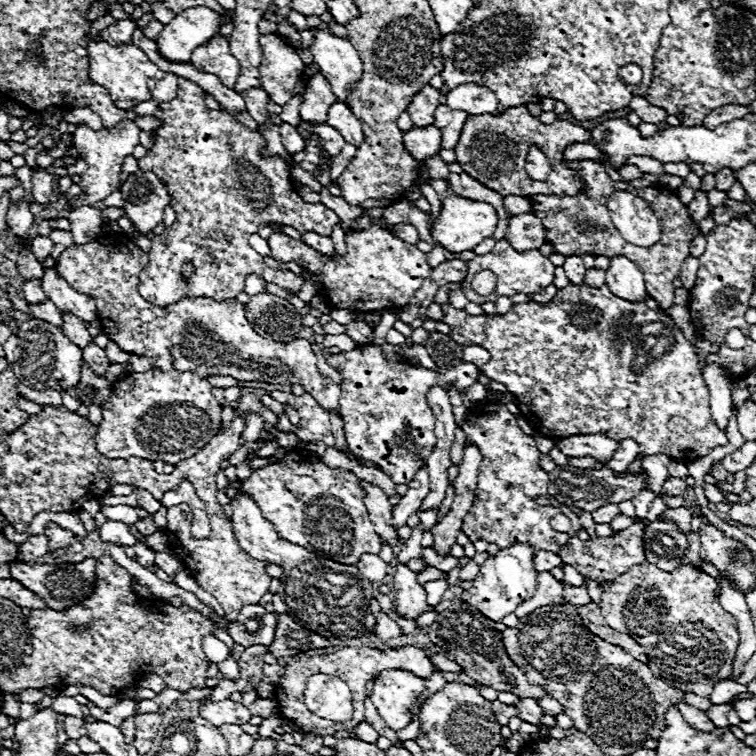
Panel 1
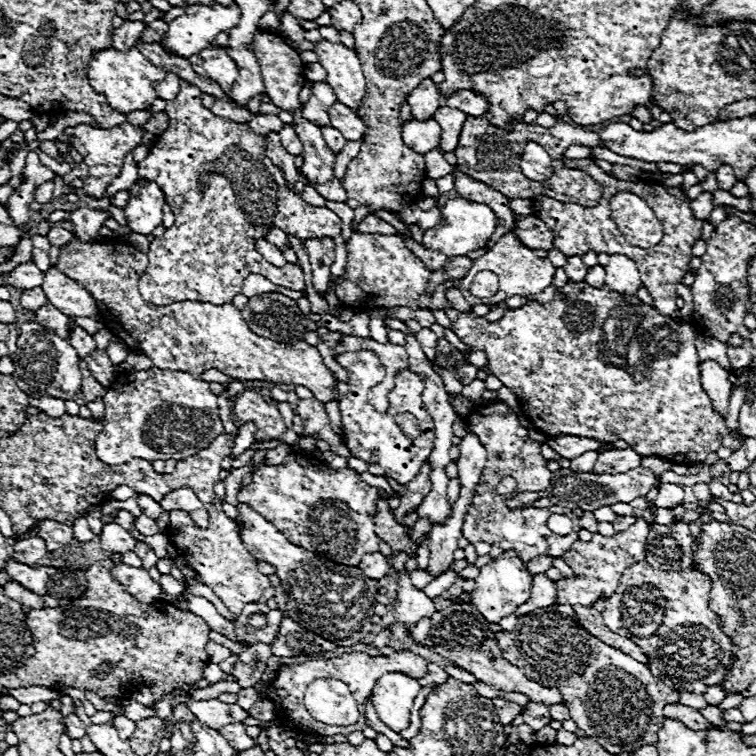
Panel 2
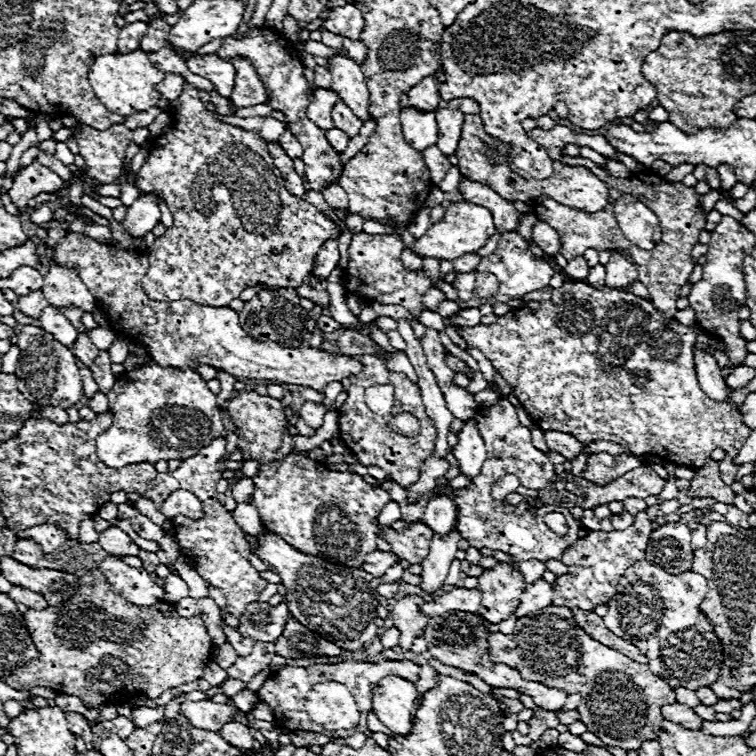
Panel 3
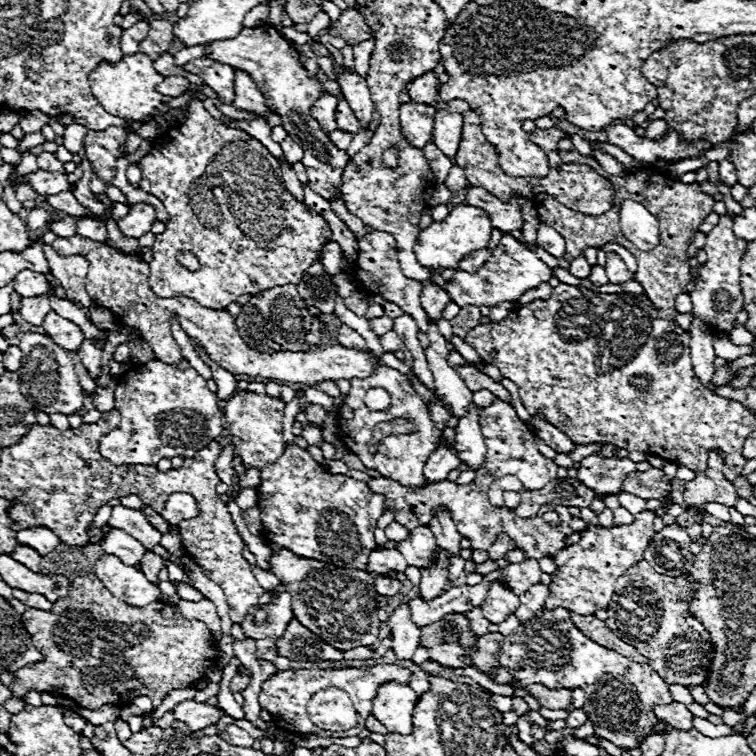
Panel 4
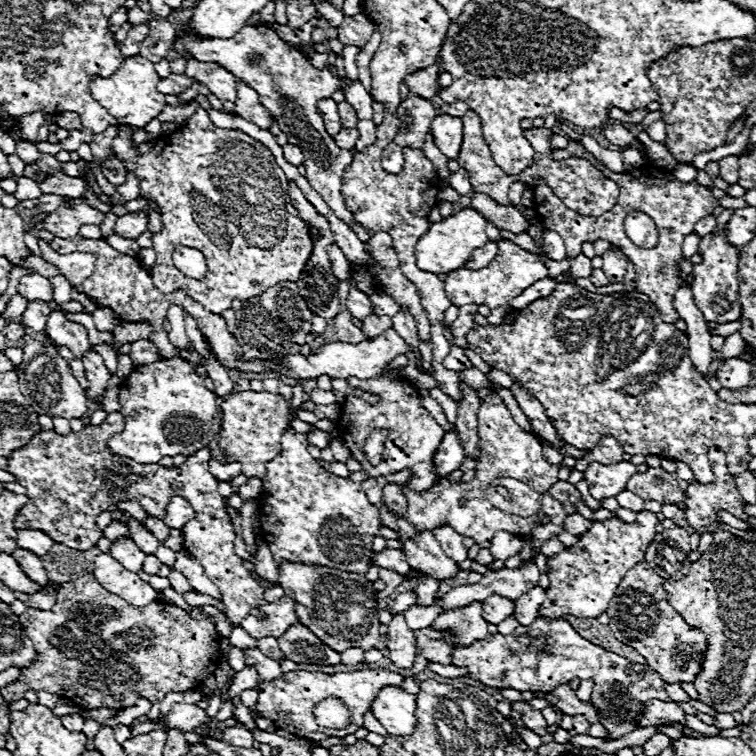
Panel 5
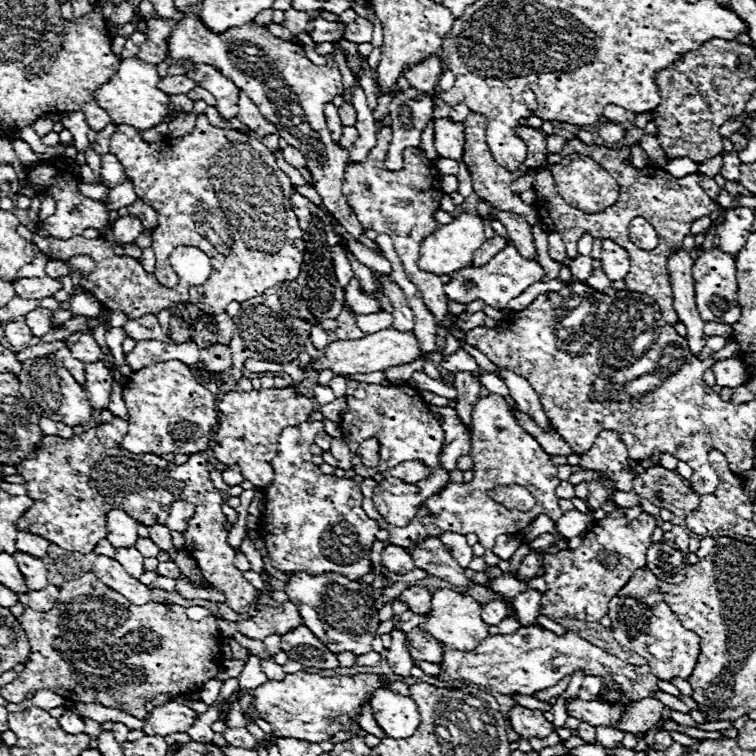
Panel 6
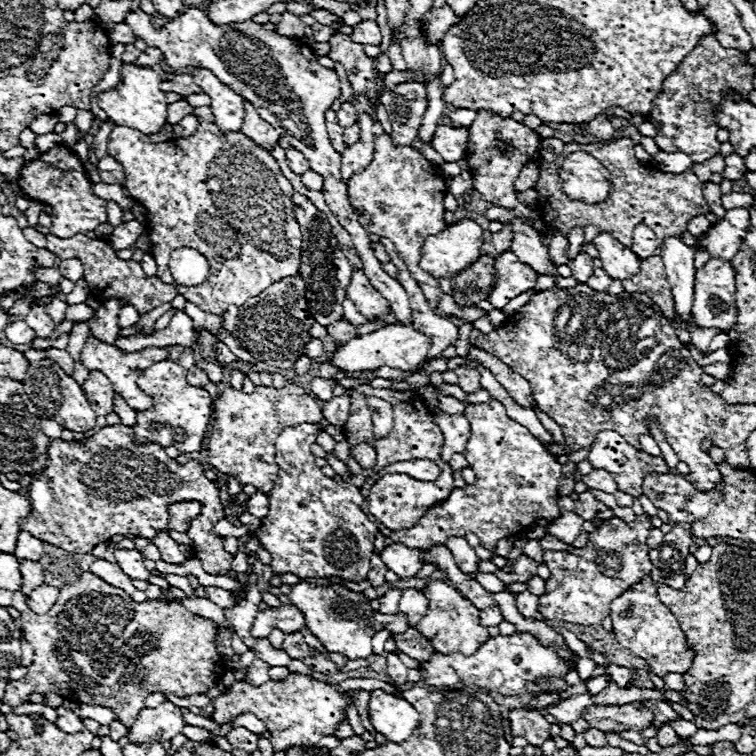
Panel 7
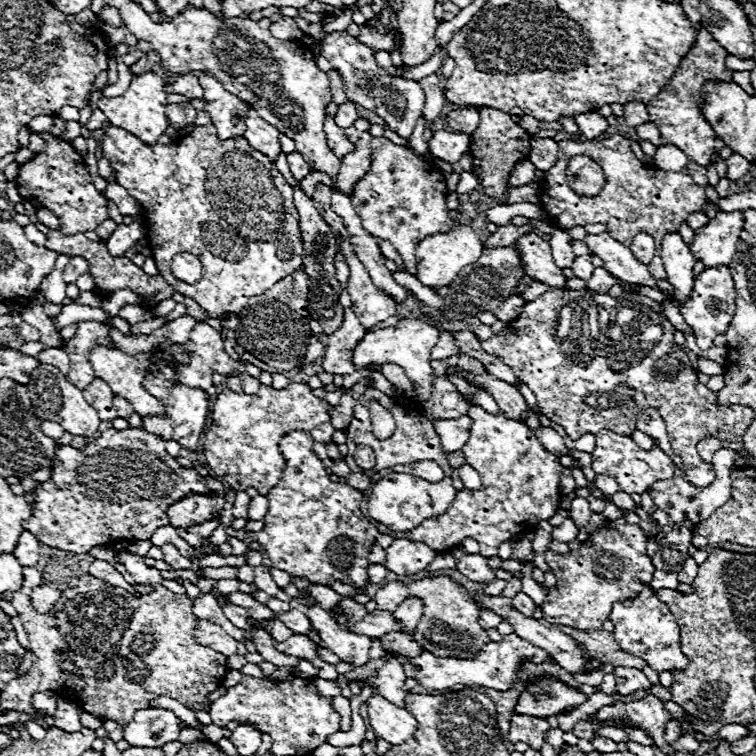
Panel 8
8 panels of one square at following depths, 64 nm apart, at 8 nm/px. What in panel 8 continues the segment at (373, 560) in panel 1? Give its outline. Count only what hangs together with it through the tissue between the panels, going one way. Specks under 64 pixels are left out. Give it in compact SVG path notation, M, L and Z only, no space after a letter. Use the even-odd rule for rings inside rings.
M396 538L392 546L386 548L386 562L384 566L400 576L412 576L420 570L424 570L432 560L436 552L430 550L426 544L416 544L406 538Z

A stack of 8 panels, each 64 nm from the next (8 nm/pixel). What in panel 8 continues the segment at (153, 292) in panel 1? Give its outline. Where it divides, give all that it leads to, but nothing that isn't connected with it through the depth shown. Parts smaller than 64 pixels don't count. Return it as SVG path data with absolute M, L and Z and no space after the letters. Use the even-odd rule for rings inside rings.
M206 124L206 126L196 126L194 132L190 136L184 136L184 138L176 138L172 140L170 144L154 144L154 146L148 146L144 144L140 138L136 138L132 132L124 130L124 128L116 128L116 126L110 126L102 138L102 154L104 158L108 158L112 162L112 166L116 168L118 176L118 184L124 186L128 190L128 194L132 198L138 200L138 204L142 206L144 210L144 228L146 228L146 238L148 238L148 244L150 244L150 250L152 250L152 256L156 260L156 266L158 266L158 272L160 276L176 290L180 292L182 296L188 296L192 300L196 300L210 318L220 318L222 314L226 312L236 312L240 314L244 304L246 304L246 298L250 296L258 296L258 294L264 294L266 290L270 290L280 278L296 272L302 264L302 256L304 256L304 248L302 248L302 234L300 234L300 226L298 226L298 210L294 208L292 204L292 186L284 180L284 176L278 172L276 164L268 160L268 156L264 156L262 152L256 152L248 140L244 136L234 136L232 140L220 140L216 136L216 126L214 124ZM178 252L192 252L194 256L200 258L202 262L202 280L198 284L186 284L186 282L180 282L178 278L172 276L170 272L170 262L172 262L172 256L178 254Z

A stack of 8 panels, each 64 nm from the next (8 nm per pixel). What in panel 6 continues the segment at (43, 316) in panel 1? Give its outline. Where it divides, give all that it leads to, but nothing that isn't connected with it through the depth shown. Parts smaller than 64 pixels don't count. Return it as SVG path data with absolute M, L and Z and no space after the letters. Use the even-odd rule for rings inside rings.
M82 332L80 340L70 348L72 350L72 356L76 356L80 362L88 364L88 362L94 362L94 360L102 360L100 356L100 348L92 336L92 332Z

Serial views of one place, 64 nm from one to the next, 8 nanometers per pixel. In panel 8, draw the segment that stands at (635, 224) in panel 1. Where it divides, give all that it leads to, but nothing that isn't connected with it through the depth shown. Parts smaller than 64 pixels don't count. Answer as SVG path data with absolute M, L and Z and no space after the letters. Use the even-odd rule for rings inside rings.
M644 232L638 233L638 236L632 240L630 248L632 248L632 254L634 254L642 264L649 264L656 252L653 237Z

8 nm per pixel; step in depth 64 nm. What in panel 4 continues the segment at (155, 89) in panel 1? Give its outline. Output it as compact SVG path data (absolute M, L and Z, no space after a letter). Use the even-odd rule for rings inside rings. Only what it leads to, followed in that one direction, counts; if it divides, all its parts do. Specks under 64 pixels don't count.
M166 76L164 82L156 86L156 92L170 96L170 98L176 98L176 96L182 96L188 86L190 86L190 82L184 76Z

